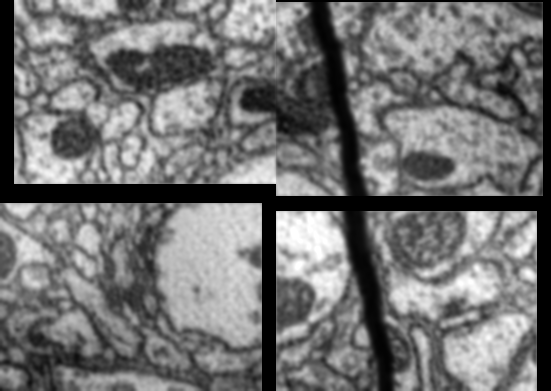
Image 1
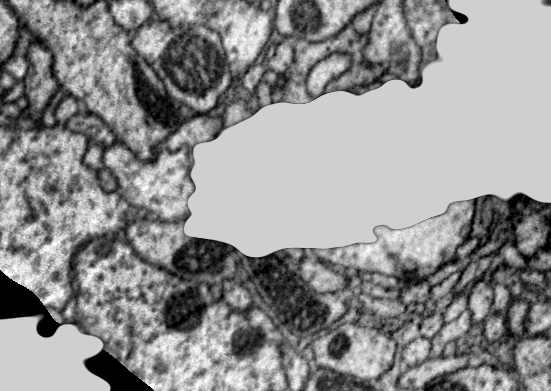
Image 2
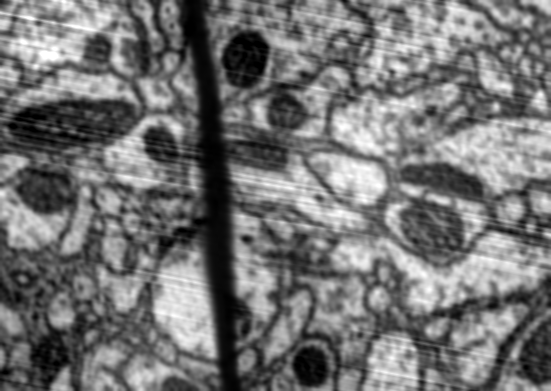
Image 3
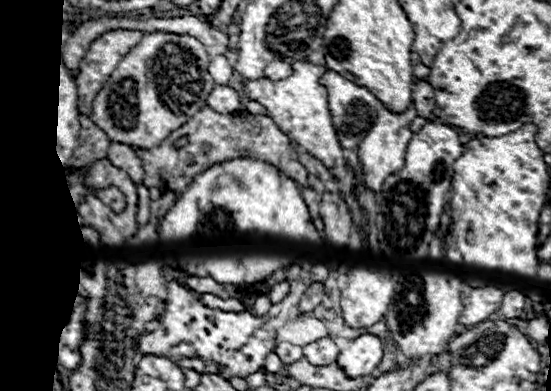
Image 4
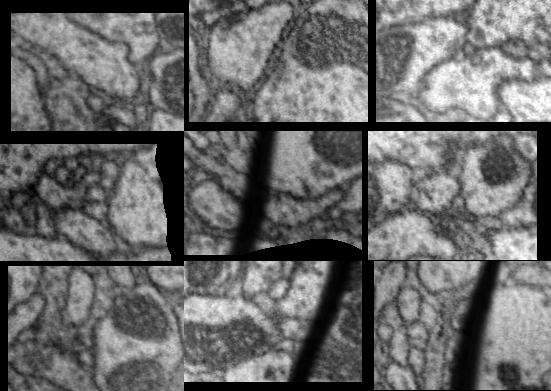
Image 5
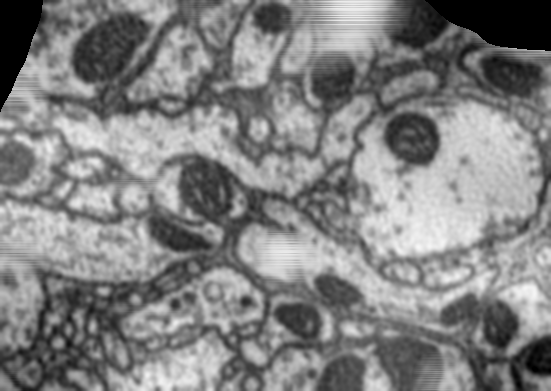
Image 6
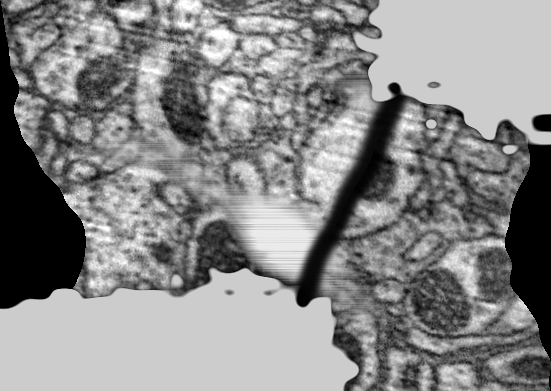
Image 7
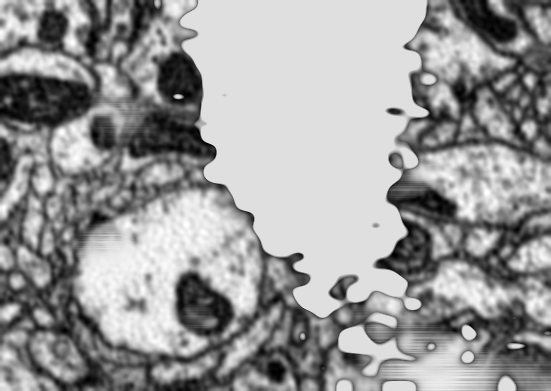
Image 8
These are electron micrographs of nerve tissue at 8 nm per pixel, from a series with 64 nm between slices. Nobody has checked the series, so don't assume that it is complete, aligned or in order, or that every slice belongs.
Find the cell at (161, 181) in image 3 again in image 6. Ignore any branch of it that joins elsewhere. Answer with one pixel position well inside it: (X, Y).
(511, 318)

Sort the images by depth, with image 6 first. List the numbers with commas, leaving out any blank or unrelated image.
6, 3, 8, 2, 5, 1, 7, 4

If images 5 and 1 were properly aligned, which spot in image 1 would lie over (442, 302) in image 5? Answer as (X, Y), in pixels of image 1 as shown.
(159, 148)

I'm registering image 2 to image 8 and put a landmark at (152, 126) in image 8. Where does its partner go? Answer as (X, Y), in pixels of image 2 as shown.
(301, 322)

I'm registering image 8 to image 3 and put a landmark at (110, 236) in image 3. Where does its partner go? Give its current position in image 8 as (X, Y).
(32, 216)

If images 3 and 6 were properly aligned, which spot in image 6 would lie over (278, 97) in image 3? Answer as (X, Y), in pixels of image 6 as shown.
(313, 343)

